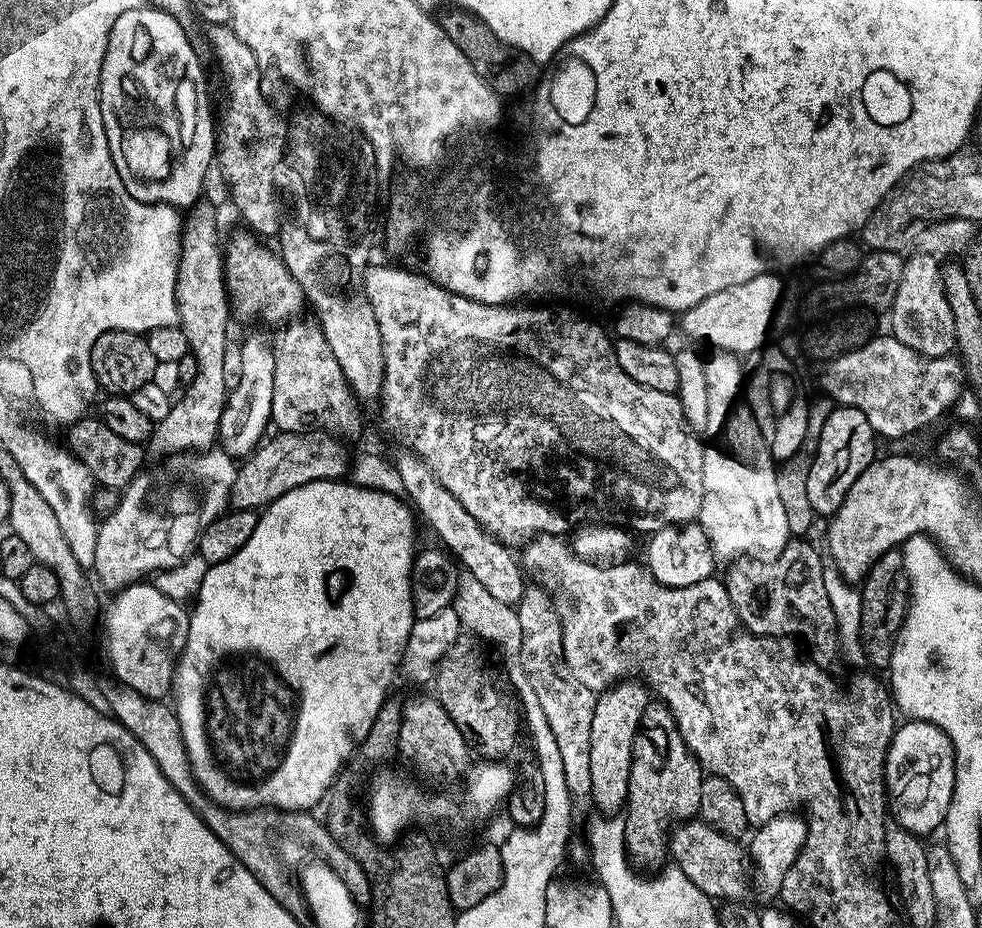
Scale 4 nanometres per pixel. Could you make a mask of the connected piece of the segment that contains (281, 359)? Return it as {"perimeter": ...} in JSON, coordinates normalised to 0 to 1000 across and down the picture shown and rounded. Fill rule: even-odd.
{"perimeter":[[[315,343],[316,345],[305,344],[298,344],[292,350],[294,353],[282,366],[279,366],[281,389],[279,390],[279,429],[277,430],[276,456],[280,460],[282,457],[282,462],[285,466],[329,463],[346,472],[355,470],[356,473],[363,474],[371,466],[371,455],[367,450],[366,438],[358,432],[359,415],[351,407],[323,346],[318,343]]]}

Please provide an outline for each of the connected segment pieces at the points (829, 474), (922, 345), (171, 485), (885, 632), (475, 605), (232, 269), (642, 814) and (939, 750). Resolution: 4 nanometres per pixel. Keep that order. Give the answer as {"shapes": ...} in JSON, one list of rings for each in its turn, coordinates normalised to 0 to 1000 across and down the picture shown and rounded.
{"shapes":[[[[848,439],[845,450],[841,450],[841,459],[837,459],[837,472],[833,472],[833,485],[825,502],[825,512],[821,514],[821,533],[825,536],[825,545],[831,551],[832,557],[846,558],[854,552],[857,537],[862,537],[866,524],[874,519],[874,511],[878,511],[878,506],[893,495],[892,477],[892,464],[878,442]]],[[[930,270],[919,287],[919,302],[914,304],[914,317],[906,333],[907,361],[914,369],[927,373],[927,377],[941,384],[963,384],[974,375],[971,338],[967,334],[965,318],[961,315],[961,298],[956,279],[945,273]]],[[[185,487],[172,490],[162,499],[160,504],[152,503],[135,515],[119,538],[115,552],[109,553],[101,561],[98,571],[96,617],[98,616],[99,623],[102,624],[103,631],[111,634],[111,639],[117,640],[132,629],[185,608],[189,600],[197,598],[204,581],[204,570],[218,563],[220,557],[233,546],[242,500],[231,487]]],[[[909,593],[898,597],[890,606],[890,610],[875,630],[878,649],[878,670],[876,671],[876,689],[878,698],[884,702],[884,711],[892,720],[903,721],[912,699],[916,683],[916,673],[921,670],[921,662],[925,657],[925,616],[921,613],[920,594]]],[[[478,619],[469,620],[466,627],[466,636],[462,654],[468,667],[469,678],[474,682],[480,683],[494,695],[509,698],[513,706],[513,711],[517,714],[517,733],[521,736],[520,745],[525,745],[524,753],[530,753],[529,762],[532,764],[532,780],[542,793],[561,794],[560,778],[556,778],[556,769],[552,766],[552,761],[548,756],[548,748],[544,748],[544,739],[538,730],[538,723],[534,717],[534,702],[532,700],[531,671],[526,656],[520,651],[507,648],[487,627],[486,623]]],[[[247,248],[236,260],[231,260],[228,272],[228,301],[232,308],[235,331],[244,341],[261,341],[270,336],[277,345],[300,342],[305,331],[310,332],[310,317],[293,289],[273,267],[265,267],[262,255]]],[[[665,753],[658,761],[652,784],[644,796],[640,864],[633,879],[635,913],[649,932],[677,930],[675,927],[681,921],[682,889],[706,883],[712,876],[718,835],[718,829],[695,795],[680,762],[672,753]]],[[[922,775],[920,779],[909,788],[901,813],[900,848],[911,887],[941,903],[944,897],[954,895],[963,881],[971,856],[973,808],[964,791],[946,776]]]]}

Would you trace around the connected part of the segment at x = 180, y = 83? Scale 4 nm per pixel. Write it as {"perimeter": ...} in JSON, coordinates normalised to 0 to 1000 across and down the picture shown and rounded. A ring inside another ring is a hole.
{"perimeter":[[[154,6],[128,11],[128,15],[124,15],[120,24],[116,24],[112,32],[112,45],[108,50],[108,63],[104,67],[102,77],[102,117],[112,166],[116,170],[116,179],[131,209],[141,213],[141,218],[146,220],[171,220],[180,226],[191,226],[205,214],[204,206],[208,203],[208,193],[211,192],[212,180],[216,177],[216,163],[220,159],[220,147],[216,143],[216,116],[212,113],[212,95],[208,92],[208,73],[204,70],[203,58],[196,53],[196,47],[191,44],[191,39],[183,26],[186,25],[180,18]]]}

